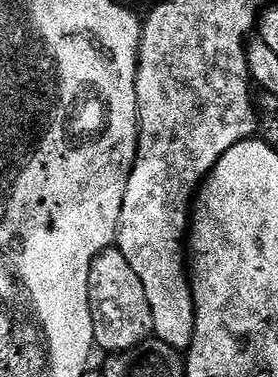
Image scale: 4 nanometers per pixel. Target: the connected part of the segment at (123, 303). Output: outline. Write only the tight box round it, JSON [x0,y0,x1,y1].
[89,246,153,353]

